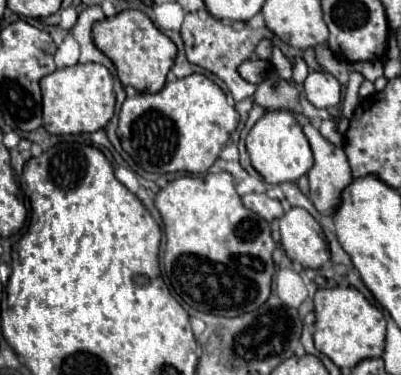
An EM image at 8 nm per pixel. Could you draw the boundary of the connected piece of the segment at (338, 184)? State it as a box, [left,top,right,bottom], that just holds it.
[304,123,352,215]

